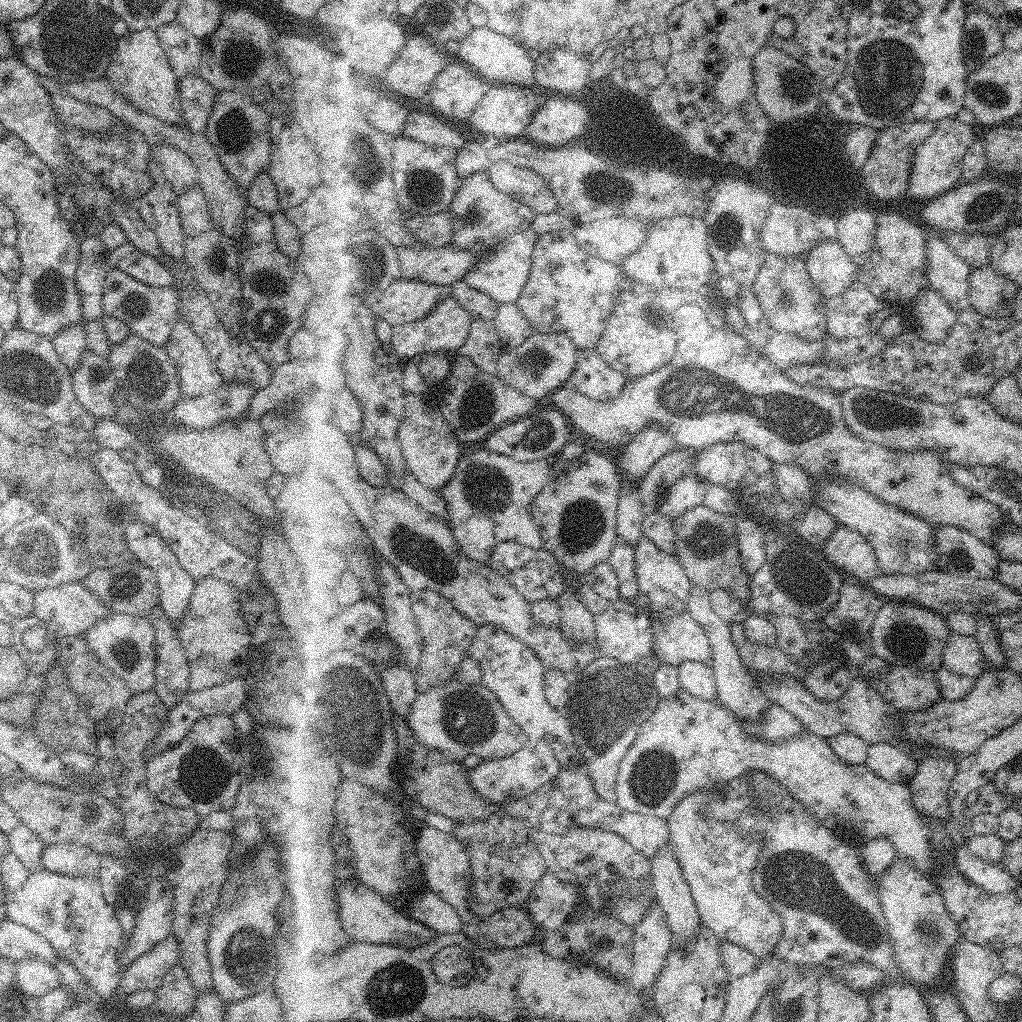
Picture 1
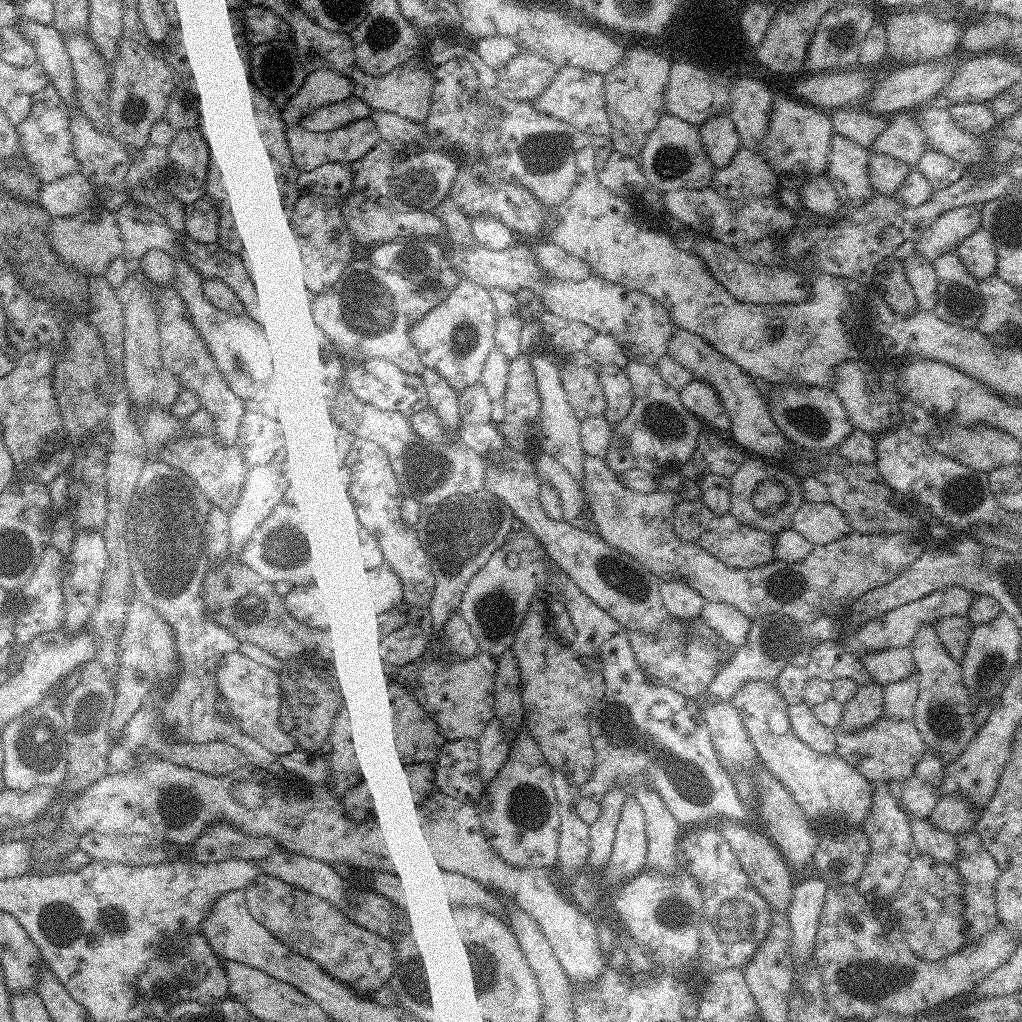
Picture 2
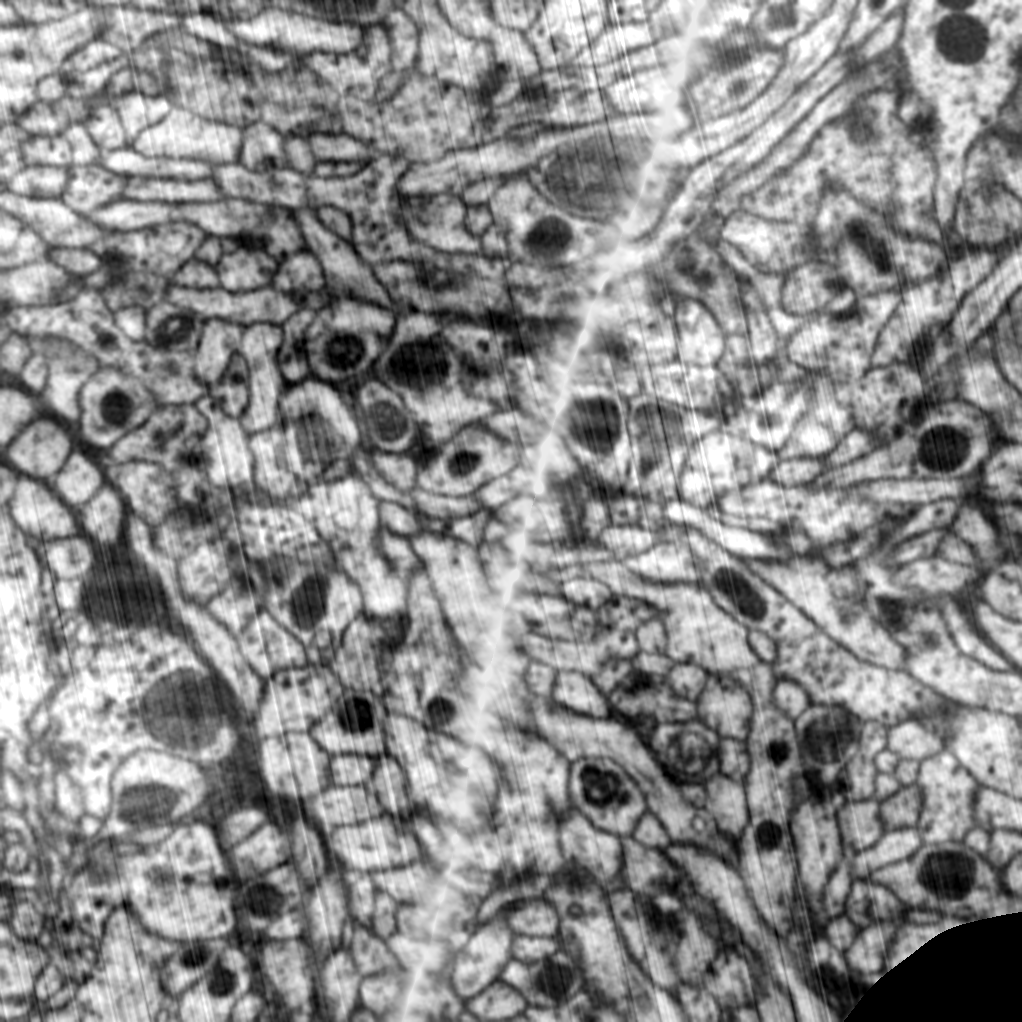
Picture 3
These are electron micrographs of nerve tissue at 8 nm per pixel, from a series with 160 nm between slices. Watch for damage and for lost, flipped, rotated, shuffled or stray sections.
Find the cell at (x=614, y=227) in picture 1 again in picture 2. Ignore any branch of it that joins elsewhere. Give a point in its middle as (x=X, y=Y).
(x=526, y=78)

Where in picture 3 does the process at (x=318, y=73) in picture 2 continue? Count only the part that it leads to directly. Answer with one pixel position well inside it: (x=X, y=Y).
(x=222, y=340)

